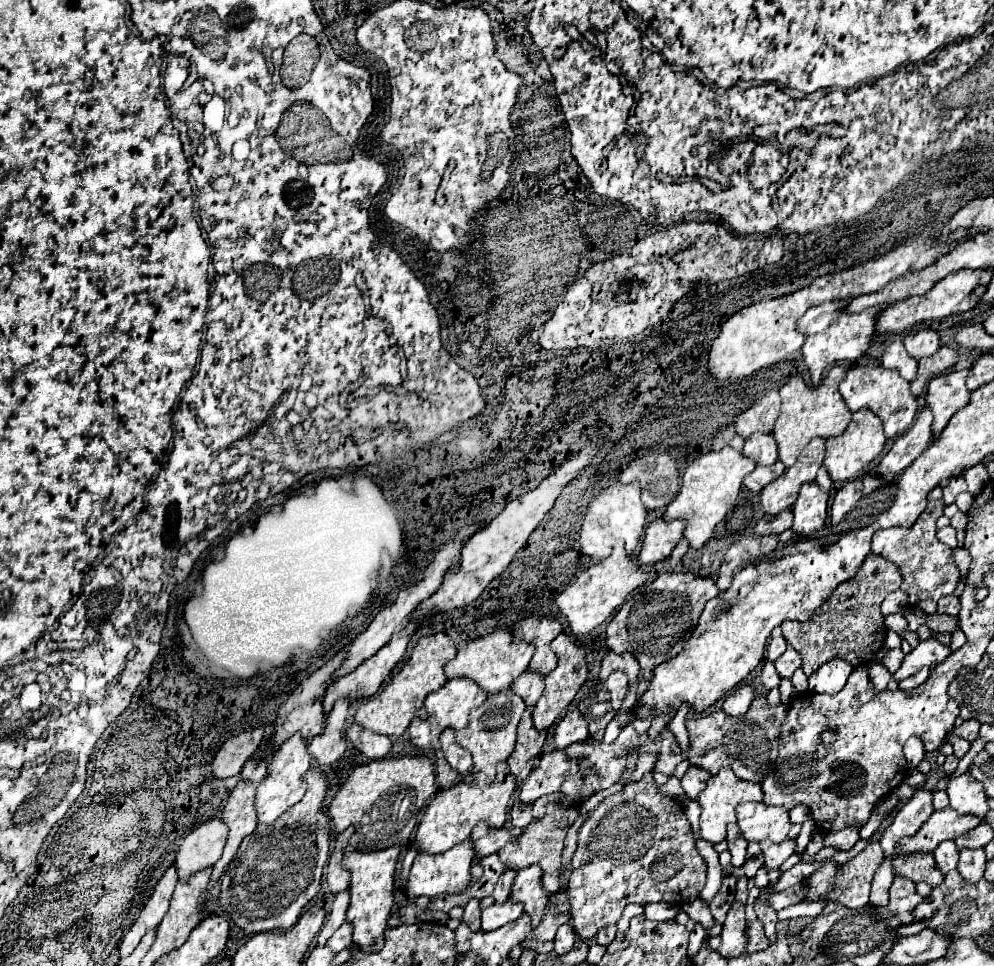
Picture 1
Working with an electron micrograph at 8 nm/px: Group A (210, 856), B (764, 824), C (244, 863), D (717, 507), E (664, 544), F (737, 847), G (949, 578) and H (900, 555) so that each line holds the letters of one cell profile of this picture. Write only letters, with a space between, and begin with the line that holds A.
A
B
C
D
E
F
G H

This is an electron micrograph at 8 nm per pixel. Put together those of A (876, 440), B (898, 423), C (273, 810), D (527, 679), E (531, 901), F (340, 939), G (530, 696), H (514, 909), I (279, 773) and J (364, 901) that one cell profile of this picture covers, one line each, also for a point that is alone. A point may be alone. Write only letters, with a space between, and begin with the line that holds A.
A
B
C I
D G
E
F
H
J

